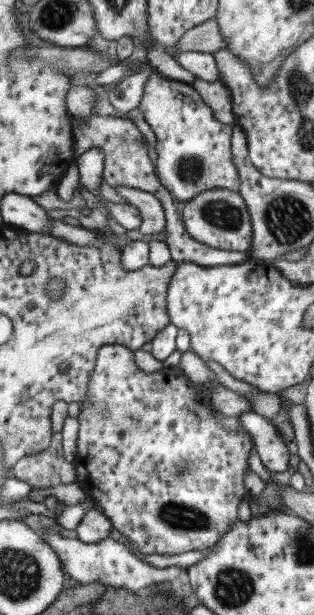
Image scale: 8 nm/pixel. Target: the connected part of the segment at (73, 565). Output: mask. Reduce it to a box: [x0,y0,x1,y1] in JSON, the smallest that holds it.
[43,532,183,592]

